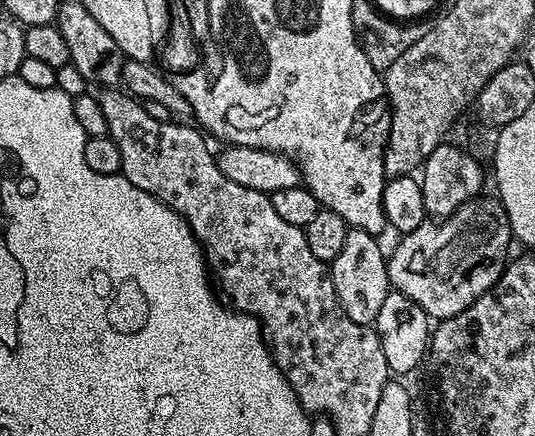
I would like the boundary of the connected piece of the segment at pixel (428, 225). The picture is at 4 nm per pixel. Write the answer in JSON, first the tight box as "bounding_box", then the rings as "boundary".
{"bounding_box":[387,195,514,322],"boundary":[[[477,195],[462,203],[462,207],[454,211],[454,215],[440,220],[424,220],[414,231],[403,234],[392,253],[390,249],[387,254],[389,286],[395,292],[405,293],[407,297],[414,299],[414,303],[418,303],[418,307],[422,307],[422,311],[426,311],[429,318],[437,322],[466,311],[470,303],[492,289],[496,280],[503,275],[505,264],[509,260],[508,244],[513,244],[514,238],[504,205],[495,196],[484,196]]]}

